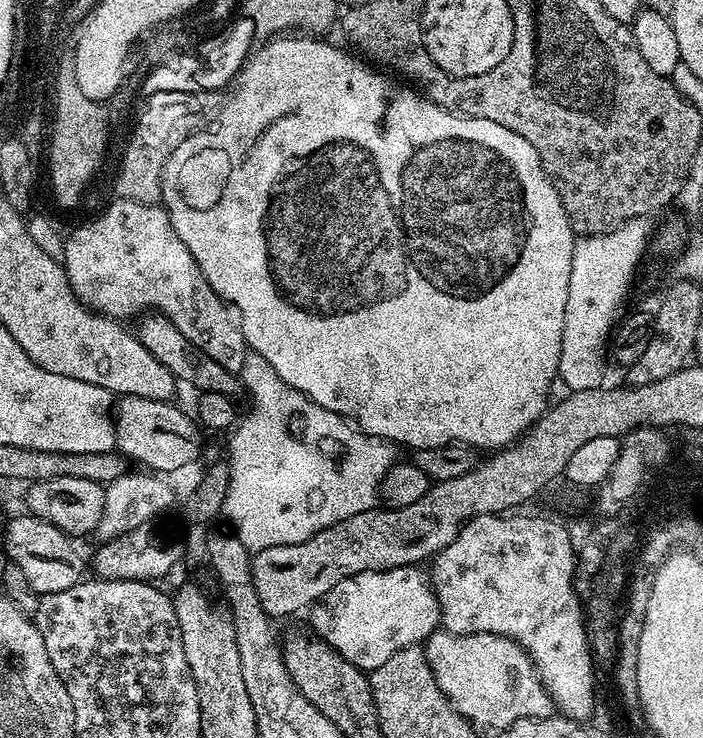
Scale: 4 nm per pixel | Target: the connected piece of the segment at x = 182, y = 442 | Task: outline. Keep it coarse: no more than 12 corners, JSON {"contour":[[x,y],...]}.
{"contour":[[121,396],[116,448],[169,474],[200,452],[202,428],[175,403]]}

